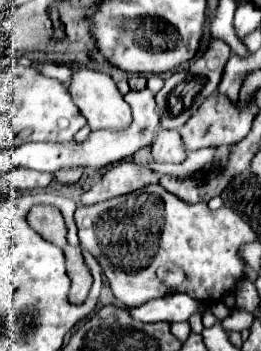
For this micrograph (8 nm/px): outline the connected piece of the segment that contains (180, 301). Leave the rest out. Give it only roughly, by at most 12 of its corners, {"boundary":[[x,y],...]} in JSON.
{"boundary":[[166,294],[130,310],[140,322],[182,322],[208,305]]}

